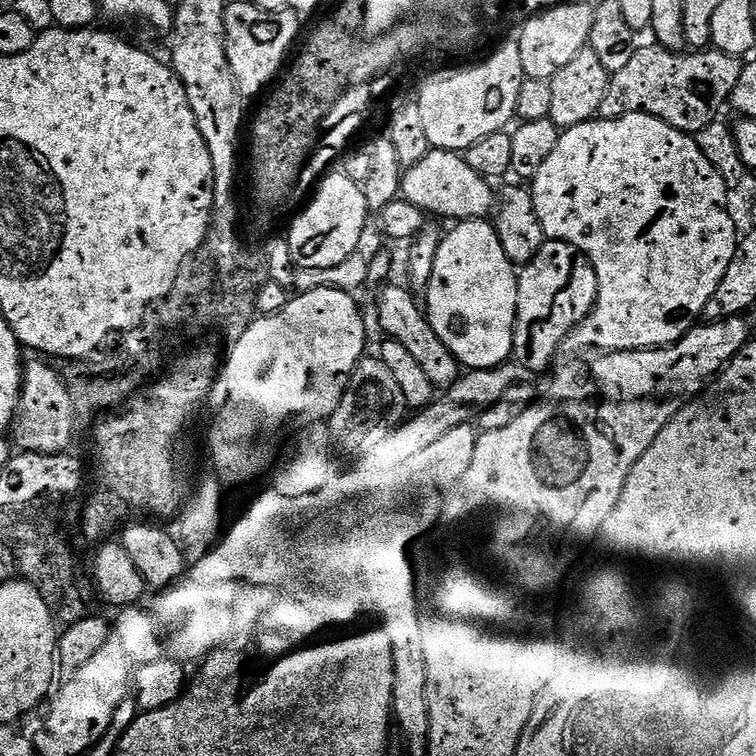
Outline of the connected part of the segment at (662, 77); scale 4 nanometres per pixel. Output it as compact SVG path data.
M659 42L651 43L645 48L637 47L630 62L622 70L611 73L600 112L605 117L622 116L625 112L648 112L689 134L698 133L706 126L710 126L710 122L714 122L721 115L720 107L731 101L734 86L738 86L738 78L744 69L741 57L731 56L713 47L684 52L685 50L665 48Z

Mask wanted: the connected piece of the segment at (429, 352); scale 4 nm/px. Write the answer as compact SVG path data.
M403 283L388 284L380 292L380 301L376 304L376 312L380 315L380 324L388 331L391 339L399 340L402 346L408 348L410 354L428 373L433 385L447 386L459 380L462 375L462 365L455 353L440 340L438 334L432 329L432 323L428 321L425 309L416 305L416 300L411 296Z

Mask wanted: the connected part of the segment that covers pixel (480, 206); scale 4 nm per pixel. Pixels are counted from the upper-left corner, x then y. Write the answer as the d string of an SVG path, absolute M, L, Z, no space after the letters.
M431 147L418 163L405 171L400 190L403 199L425 211L432 210L442 216L449 216L452 222L459 222L487 217L497 207L498 192L495 187L492 189L492 184L493 181L489 177L472 165L467 155Z

